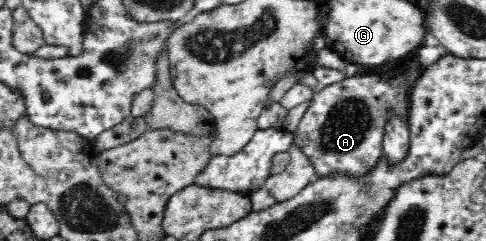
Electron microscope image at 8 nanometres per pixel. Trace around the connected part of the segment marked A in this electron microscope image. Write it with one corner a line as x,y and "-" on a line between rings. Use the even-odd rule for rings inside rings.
413,67
401,77
383,81
377,75
346,77
340,83
325,86
311,100
294,132
294,145
309,158
317,177
343,174
366,178
383,156
386,123
393,117
407,121
411,113
411,91
427,67

